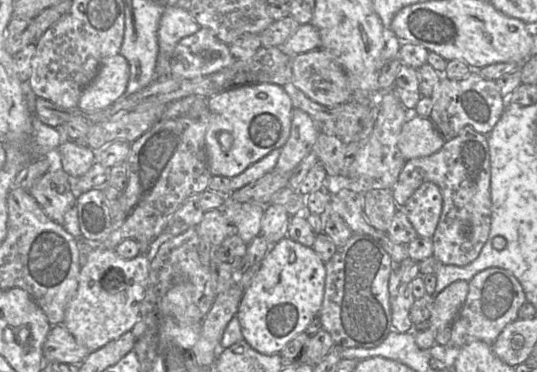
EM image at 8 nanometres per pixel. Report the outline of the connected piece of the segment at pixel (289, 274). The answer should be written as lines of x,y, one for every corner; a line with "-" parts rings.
285,236
271,245
260,262
260,270
245,289
236,317
243,339
256,351
278,354
284,346
304,332
322,306
326,269
312,247
304,246

